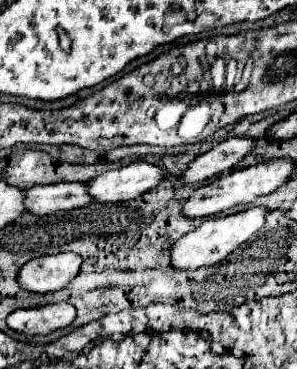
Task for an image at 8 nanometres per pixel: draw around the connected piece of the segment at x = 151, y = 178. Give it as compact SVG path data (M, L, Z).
M134 161L126 167L102 173L88 183L88 193L98 203L120 203L140 197L142 193L166 181L166 171L148 161Z

